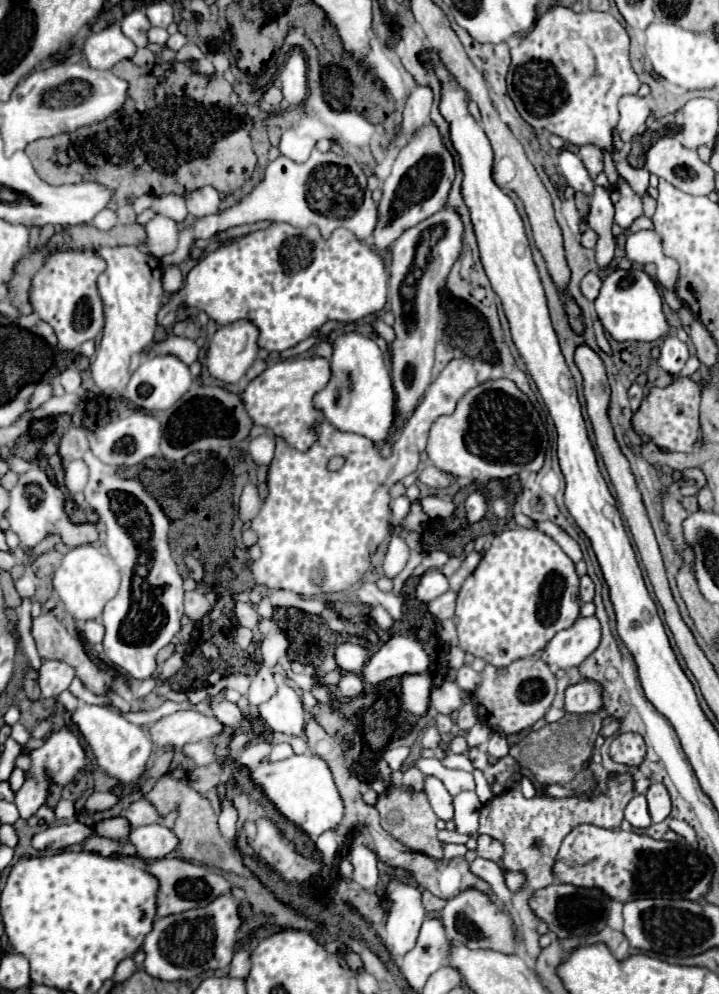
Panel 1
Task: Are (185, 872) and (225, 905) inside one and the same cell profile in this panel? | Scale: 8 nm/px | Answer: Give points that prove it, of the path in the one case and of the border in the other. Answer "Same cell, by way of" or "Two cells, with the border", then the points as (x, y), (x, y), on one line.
Two cells, with the border (157, 918), (181, 914), (194, 908), (203, 908), (220, 896), (233, 894)

